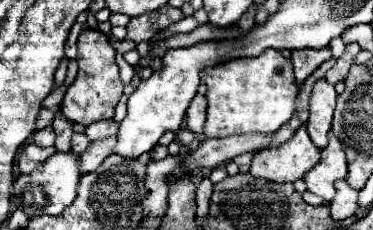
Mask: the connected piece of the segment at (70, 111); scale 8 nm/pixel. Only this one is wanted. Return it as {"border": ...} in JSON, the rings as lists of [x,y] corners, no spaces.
{"border":[[[85,28],[79,34],[77,50],[79,50],[79,56],[77,56],[79,72],[77,72],[75,82],[67,88],[67,94],[61,102],[61,112],[65,114],[67,120],[87,126],[95,120],[103,120],[103,118],[113,116],[115,106],[123,94],[123,82],[119,78],[119,66],[115,62],[115,50],[103,32],[93,30],[93,28]]]}

